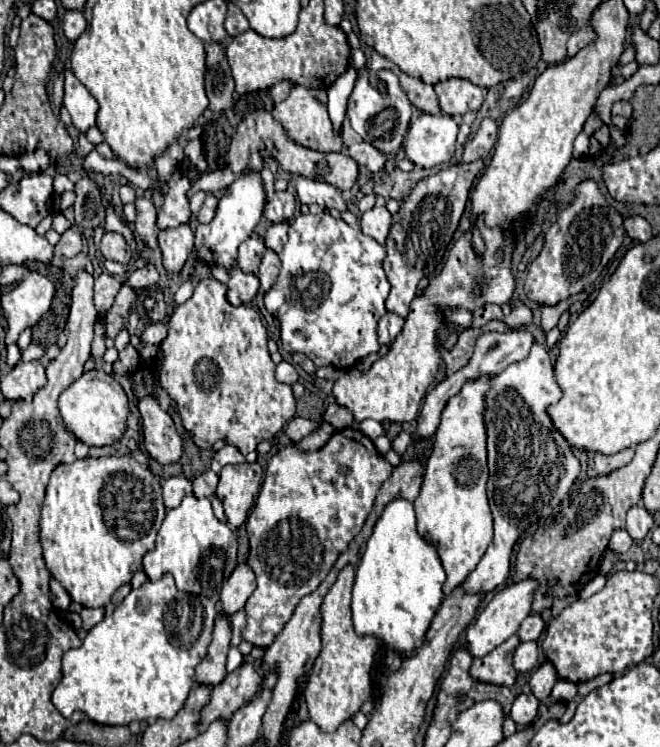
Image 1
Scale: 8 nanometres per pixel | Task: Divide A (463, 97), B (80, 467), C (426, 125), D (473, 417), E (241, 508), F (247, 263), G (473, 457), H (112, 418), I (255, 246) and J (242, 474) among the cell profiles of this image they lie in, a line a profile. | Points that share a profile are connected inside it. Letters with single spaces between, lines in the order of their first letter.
A
B
C
D G
E J
F I
H

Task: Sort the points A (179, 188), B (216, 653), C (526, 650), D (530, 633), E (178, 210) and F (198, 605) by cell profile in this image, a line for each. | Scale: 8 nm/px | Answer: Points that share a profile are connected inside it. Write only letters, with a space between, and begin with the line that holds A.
A E
B
C
D
F

